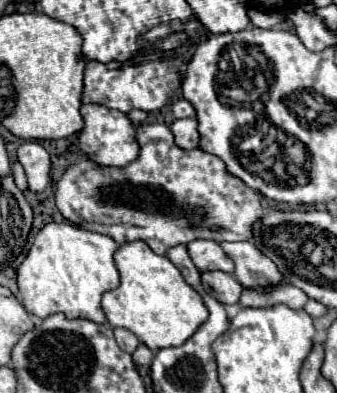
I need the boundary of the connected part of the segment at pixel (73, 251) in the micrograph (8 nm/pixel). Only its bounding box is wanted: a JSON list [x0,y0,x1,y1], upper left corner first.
[16,223,120,323]

